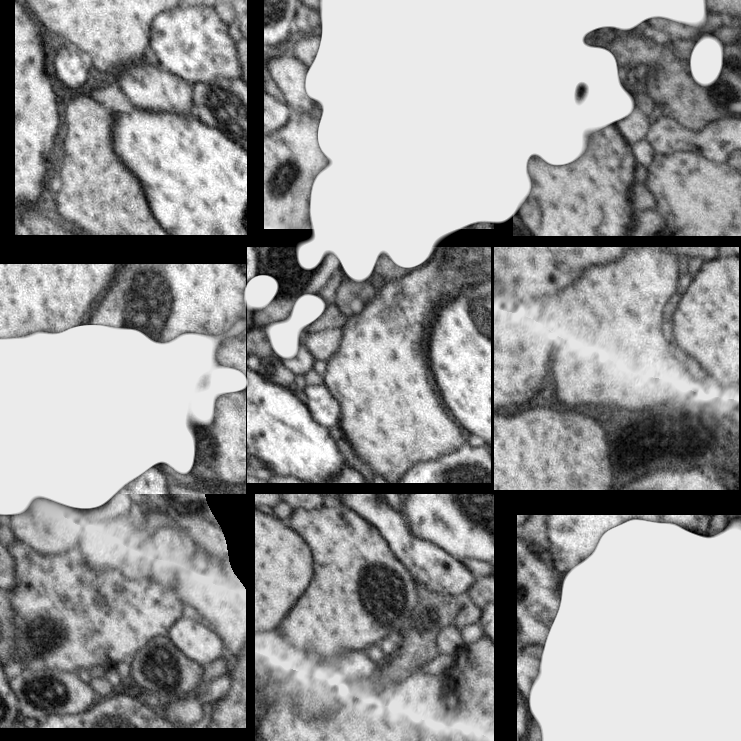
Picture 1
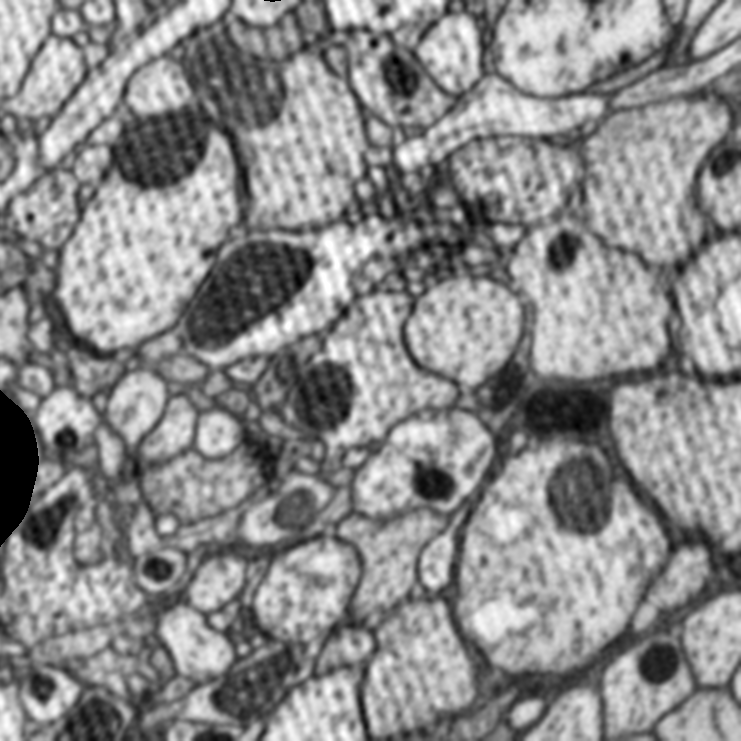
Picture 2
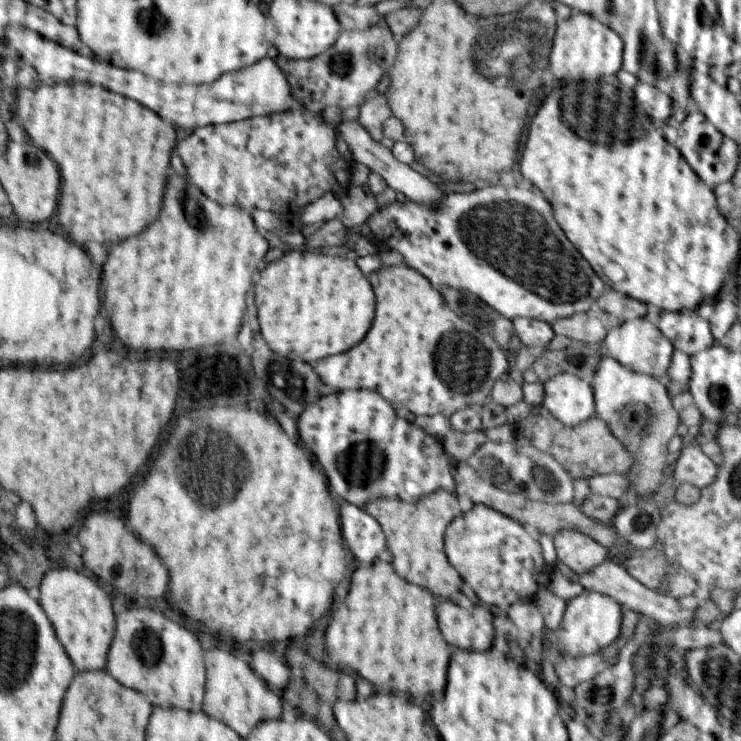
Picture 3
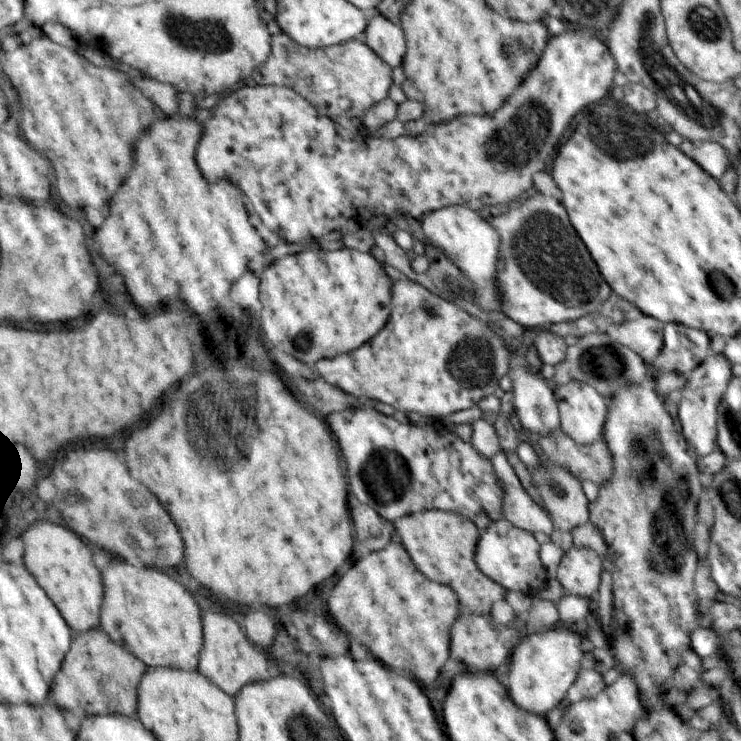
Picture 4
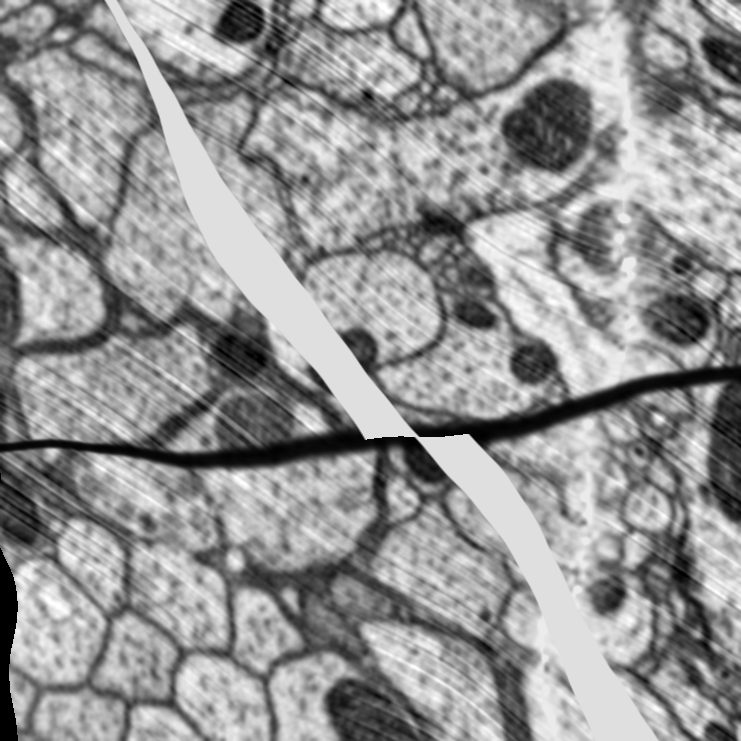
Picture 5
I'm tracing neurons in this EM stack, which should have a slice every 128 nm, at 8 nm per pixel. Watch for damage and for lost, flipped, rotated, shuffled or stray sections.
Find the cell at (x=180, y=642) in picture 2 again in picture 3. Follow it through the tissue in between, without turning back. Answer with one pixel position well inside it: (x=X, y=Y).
(x=594, y=620)

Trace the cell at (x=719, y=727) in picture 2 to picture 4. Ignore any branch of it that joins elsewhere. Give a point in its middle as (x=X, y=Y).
(x=98, y=679)

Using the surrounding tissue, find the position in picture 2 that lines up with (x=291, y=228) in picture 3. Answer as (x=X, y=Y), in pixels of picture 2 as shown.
(x=473, y=248)

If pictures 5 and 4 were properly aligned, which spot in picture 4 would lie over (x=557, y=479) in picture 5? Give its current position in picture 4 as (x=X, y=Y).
(x=489, y=534)

